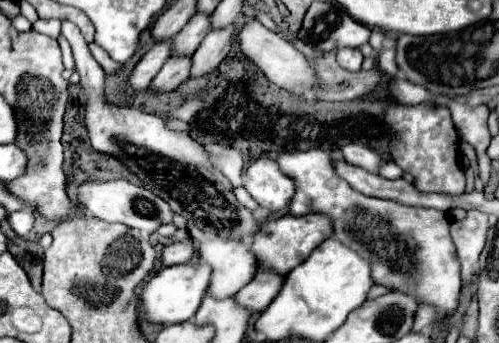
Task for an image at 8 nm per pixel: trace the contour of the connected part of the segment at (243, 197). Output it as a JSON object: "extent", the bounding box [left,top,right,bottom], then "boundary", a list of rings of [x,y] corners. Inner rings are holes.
{"extent":[234,188,258,212],"boundary":[[[234,188],[234,196],[236,196],[236,200],[238,200],[244,208],[248,208],[248,210],[252,210],[252,212],[258,208],[256,200],[254,200],[244,188]]]}

